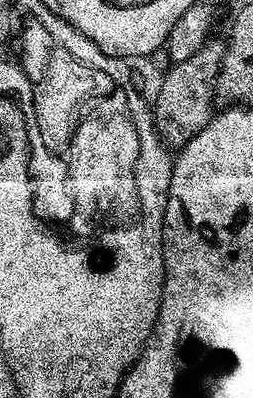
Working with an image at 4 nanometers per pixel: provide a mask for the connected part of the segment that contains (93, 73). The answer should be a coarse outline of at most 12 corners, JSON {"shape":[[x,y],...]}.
{"shape":[[55,46],[35,82],[37,140],[65,154],[114,78]]}

